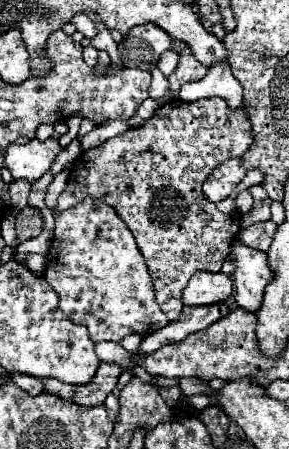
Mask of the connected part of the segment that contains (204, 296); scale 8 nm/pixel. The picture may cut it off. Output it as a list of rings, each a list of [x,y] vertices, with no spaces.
[[[196,271],[182,293],[182,301],[184,305],[198,307],[226,301],[230,295],[232,295],[232,279],[228,275]]]

